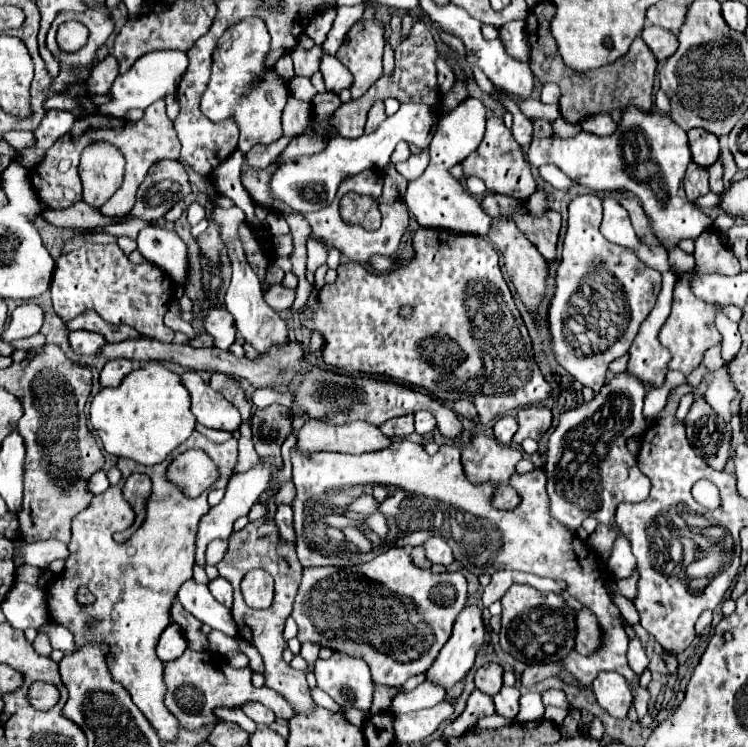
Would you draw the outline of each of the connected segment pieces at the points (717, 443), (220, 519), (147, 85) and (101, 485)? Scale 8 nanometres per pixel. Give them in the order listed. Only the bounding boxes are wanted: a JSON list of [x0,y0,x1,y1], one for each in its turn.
[[684,397,732,471],[196,461,274,567],[98,51,188,117],[88,471,110,495]]

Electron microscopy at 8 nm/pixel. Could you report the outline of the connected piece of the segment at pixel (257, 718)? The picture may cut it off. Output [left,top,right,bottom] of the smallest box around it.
[242,703,274,727]

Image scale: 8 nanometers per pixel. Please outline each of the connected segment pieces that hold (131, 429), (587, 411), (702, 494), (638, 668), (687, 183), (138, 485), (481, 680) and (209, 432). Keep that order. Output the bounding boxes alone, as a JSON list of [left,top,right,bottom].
[[90,359,196,465],[544,371,648,529],[692,481,720,509],[628,637,648,677],[684,163,710,201],[113,473,152,543],[474,663,504,697],[196,423,232,443]]

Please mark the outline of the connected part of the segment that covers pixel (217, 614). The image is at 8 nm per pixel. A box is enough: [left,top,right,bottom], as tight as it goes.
[178,579,238,637]

